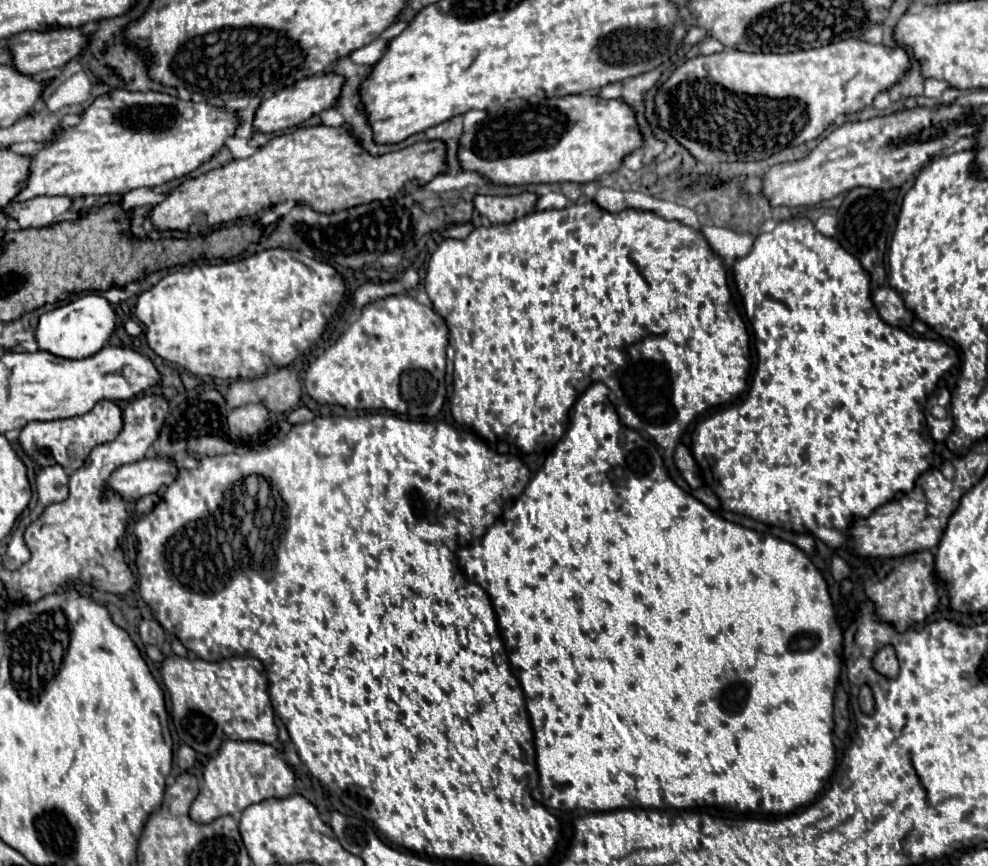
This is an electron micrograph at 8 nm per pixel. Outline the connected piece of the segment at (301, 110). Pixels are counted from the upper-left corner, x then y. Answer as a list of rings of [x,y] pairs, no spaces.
[[[332,72],[322,74],[322,76],[312,76],[312,78],[298,80],[292,86],[282,88],[272,98],[262,102],[258,106],[258,110],[256,110],[256,114],[254,114],[252,126],[254,126],[256,132],[264,132],[264,134],[272,134],[272,132],[280,132],[280,130],[298,126],[300,122],[308,120],[310,116],[332,108],[336,104],[336,100],[338,100],[342,84],[344,84],[344,78],[338,76],[338,74],[332,74]]]

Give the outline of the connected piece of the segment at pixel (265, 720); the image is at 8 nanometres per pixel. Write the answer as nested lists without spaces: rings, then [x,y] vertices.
[[[170,654],[162,660],[162,680],[172,700],[172,722],[180,740],[200,754],[214,756],[222,740],[276,742],[274,710],[268,698],[266,670],[258,658],[226,658],[220,662],[188,660]]]

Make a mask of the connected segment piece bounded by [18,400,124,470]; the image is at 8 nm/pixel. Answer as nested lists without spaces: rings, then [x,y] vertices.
[[[100,400],[88,414],[64,418],[64,420],[48,420],[48,422],[30,422],[20,432],[20,444],[22,448],[32,456],[34,462],[40,466],[54,466],[60,464],[66,470],[78,470],[84,460],[88,458],[90,450],[96,444],[104,444],[108,440],[114,440],[118,432],[122,430],[122,410],[116,402]]]

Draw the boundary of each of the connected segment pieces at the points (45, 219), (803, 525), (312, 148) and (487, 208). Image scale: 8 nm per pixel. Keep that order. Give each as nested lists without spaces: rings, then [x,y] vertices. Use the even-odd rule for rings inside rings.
[[[38,196],[26,202],[12,202],[2,212],[16,220],[20,228],[40,228],[52,226],[54,218],[68,212],[70,202],[66,196]]]
[[[792,218],[782,220],[776,224],[772,232],[762,232],[756,236],[756,242],[744,258],[734,262],[734,278],[738,292],[744,302],[746,316],[754,328],[756,336],[756,350],[758,350],[758,368],[746,398],[740,405],[731,406],[728,409],[719,410],[716,414],[708,416],[698,424],[698,428],[692,434],[692,454],[702,470],[704,482],[714,490],[720,504],[726,510],[750,516],[754,520],[760,520],[764,524],[782,526],[786,530],[794,532],[808,532],[816,538],[820,538],[830,548],[840,548],[846,544],[848,538],[848,524],[854,518],[866,518],[870,516],[878,506],[892,500],[898,492],[910,492],[920,478],[922,472],[926,472],[928,458],[934,448],[934,440],[928,432],[926,418],[924,418],[924,406],[929,394],[936,388],[936,376],[942,376],[944,370],[954,366],[960,358],[960,350],[956,350],[946,340],[930,340],[930,338],[914,338],[898,328],[898,340],[894,338],[894,328],[888,326],[876,312],[876,306],[872,304],[872,290],[870,290],[870,274],[862,268],[860,260],[856,260],[852,254],[848,254],[834,238],[828,238],[820,232],[816,232],[814,224],[808,218]]]
[[[344,126],[296,128],[294,132],[272,138],[250,158],[232,160],[222,168],[184,180],[150,210],[148,218],[156,230],[200,234],[220,222],[246,218],[286,200],[306,204],[320,214],[332,214],[344,208],[370,204],[372,200],[396,198],[406,194],[412,184],[422,186],[430,182],[436,174],[446,170],[444,154],[444,142],[434,140],[372,158]]]
[[[522,192],[516,196],[476,196],[474,208],[492,224],[510,224],[532,212],[536,200],[538,196],[532,192]]]

